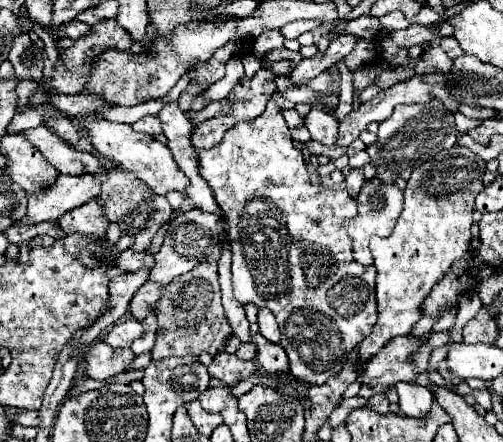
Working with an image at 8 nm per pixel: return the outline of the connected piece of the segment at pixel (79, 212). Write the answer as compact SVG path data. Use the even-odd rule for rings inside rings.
M93 199L73 211L69 211L67 215L63 215L63 219L59 219L59 225L65 233L81 233L81 235L91 235L91 237L105 237L107 233L107 217L103 213L103 209L99 207L99 203Z

